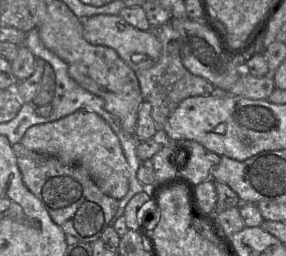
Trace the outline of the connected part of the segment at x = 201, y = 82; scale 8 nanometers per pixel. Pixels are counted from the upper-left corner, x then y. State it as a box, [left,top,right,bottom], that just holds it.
[135,21,216,130]

